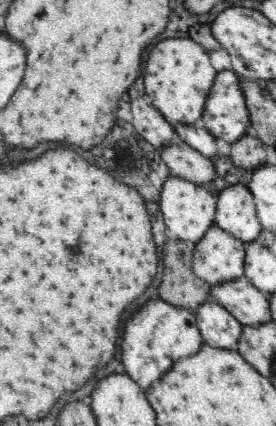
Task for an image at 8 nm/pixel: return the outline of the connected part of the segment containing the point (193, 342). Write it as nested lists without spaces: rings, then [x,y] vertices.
[[[146,302],[138,314],[130,314],[122,334],[122,364],[126,374],[142,388],[148,388],[158,376],[172,368],[184,356],[198,352],[202,336],[196,326],[192,309],[166,304],[166,302]]]

